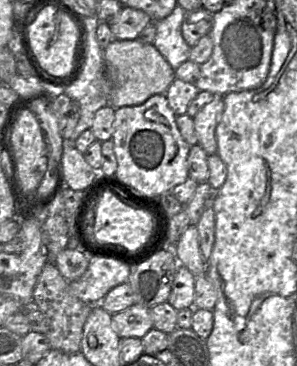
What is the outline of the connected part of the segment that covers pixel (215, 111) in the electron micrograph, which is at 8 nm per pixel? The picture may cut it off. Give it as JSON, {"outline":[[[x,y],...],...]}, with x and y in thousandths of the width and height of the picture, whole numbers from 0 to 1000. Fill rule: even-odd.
{"outline":[[[721,262],[717,273],[687,287],[650,320],[663,393],[707,423],[731,418],[727,344],[754,303],[751,262]]]}

